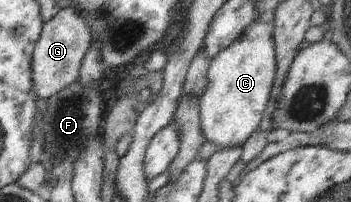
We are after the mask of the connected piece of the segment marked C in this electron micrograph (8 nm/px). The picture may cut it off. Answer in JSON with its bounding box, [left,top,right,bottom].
[199,16,277,150]

